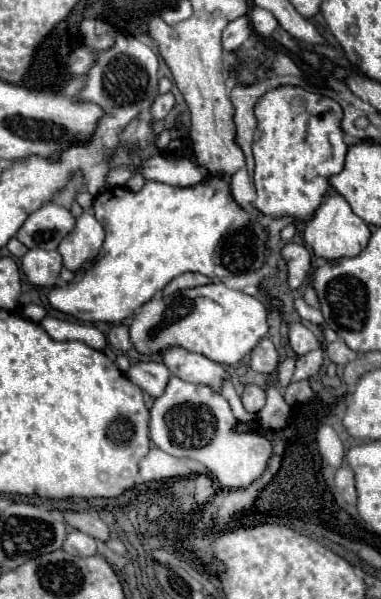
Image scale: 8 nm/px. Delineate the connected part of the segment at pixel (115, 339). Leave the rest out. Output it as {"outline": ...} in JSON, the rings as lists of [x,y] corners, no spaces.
{"outline":[[[113,325],[109,335],[107,335],[109,343],[113,349],[127,353],[131,349],[131,341],[129,341],[129,329],[125,325]]]}

